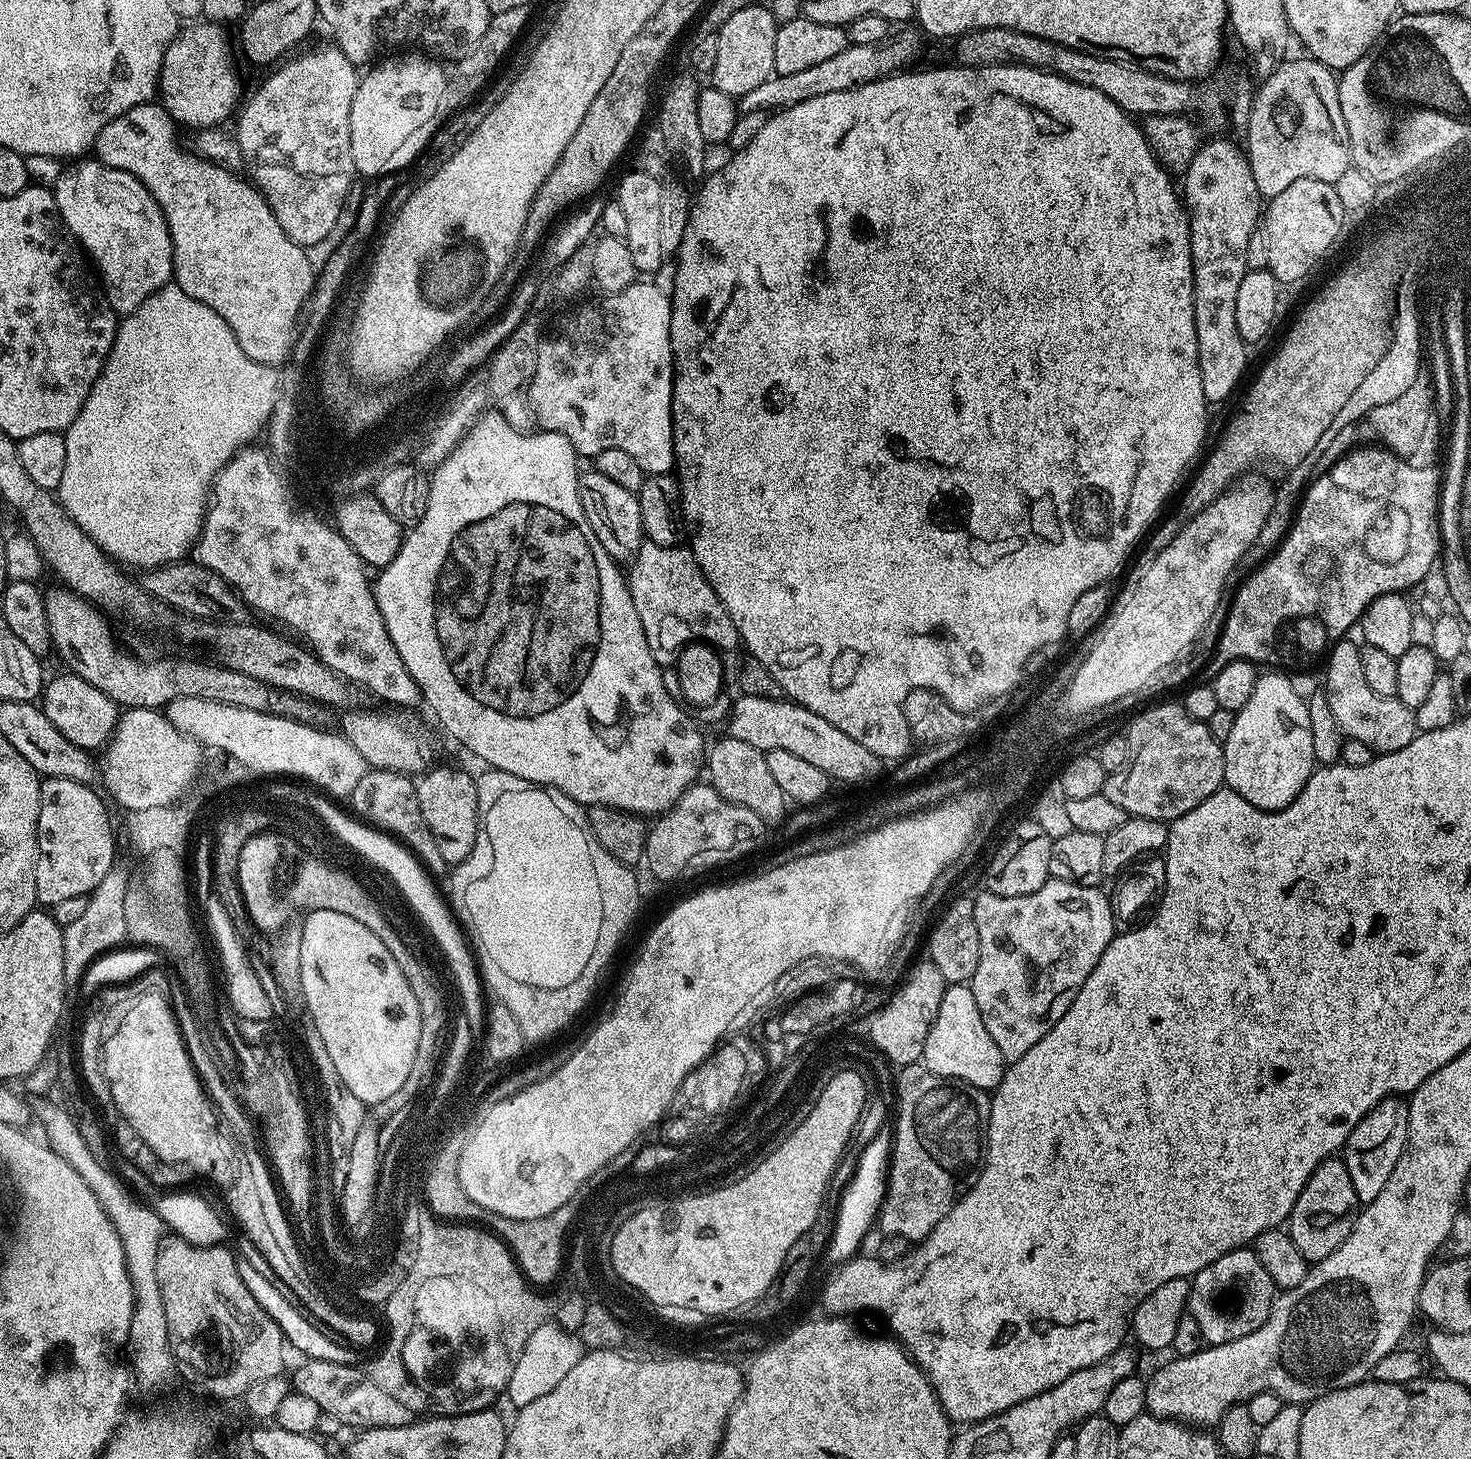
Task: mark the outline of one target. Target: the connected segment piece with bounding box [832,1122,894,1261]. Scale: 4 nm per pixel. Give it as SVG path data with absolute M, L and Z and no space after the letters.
M885 1122L874 1134L873 1140L859 1149L856 1171L851 1180L851 1191L848 1191L847 1199L844 1200L839 1232L836 1232L835 1247L832 1248L832 1256L839 1257L842 1261L849 1259L857 1251L855 1248L863 1242L868 1227L871 1224L873 1227L874 1221L877 1219L880 1204L884 1200L884 1189L888 1183L893 1139L893 1125Z

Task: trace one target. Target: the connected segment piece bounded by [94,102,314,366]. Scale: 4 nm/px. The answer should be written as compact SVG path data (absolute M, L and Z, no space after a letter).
M159 102L139 104L126 114L114 118L96 135L95 159L111 168L121 168L146 186L158 202L172 235L172 274L174 283L190 298L210 306L234 330L238 346L254 362L283 365L292 355L292 341L298 331L304 306L312 294L314 267L305 245L294 241L278 226L272 207L263 192L244 180L233 169L213 164L204 157L188 152L176 141L178 125Z

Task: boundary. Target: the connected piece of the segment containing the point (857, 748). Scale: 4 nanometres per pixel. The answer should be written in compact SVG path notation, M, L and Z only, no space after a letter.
M737 695L737 700L733 699L730 704L730 711L726 717L727 735L738 738L738 742L746 742L754 746L760 752L769 752L770 750L786 750L789 754L794 754L797 758L803 758L810 762L810 766L818 766L822 774L828 776L829 781L836 782L841 780L844 784L864 784L867 780L872 780L880 772L882 761L862 742L854 742L850 734L842 734L834 722L826 722L826 718L818 718L814 710L806 710L800 704L794 704L787 698L775 700L774 698L762 698L761 696Z

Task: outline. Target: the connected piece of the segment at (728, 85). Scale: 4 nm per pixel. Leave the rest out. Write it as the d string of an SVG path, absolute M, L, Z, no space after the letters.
M753 2L738 10L738 14L730 14L718 34L718 58L710 73L711 87L722 90L722 94L738 98L754 90L754 86L762 86L762 82L766 82L776 70L774 38L777 27L778 21L771 7L764 5L763 8L760 2Z

